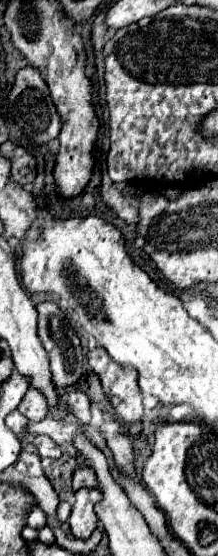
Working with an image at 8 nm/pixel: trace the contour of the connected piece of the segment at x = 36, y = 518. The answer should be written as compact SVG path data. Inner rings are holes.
M32 507L32 511L28 511L26 523L28 523L30 527L34 527L34 529L44 527L44 525L46 525L46 515L44 515L44 511L42 511L40 507Z

